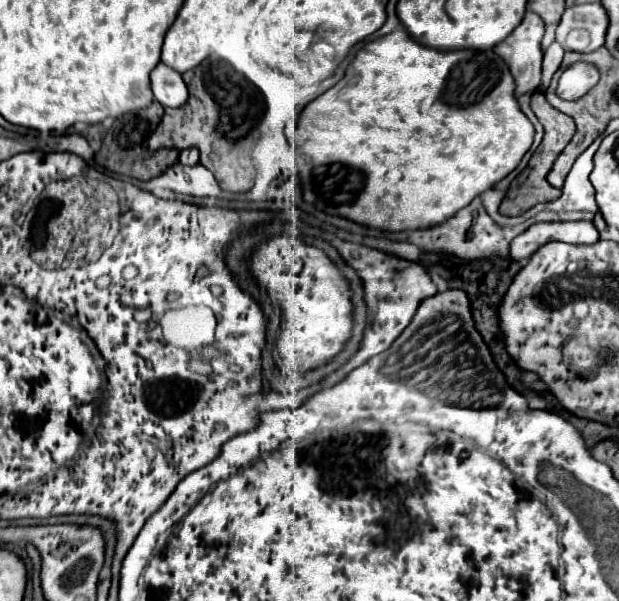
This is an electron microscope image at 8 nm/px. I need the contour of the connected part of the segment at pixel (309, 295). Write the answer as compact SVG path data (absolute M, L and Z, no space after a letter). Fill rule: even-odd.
M278 236L254 252L250 272L284 310L284 328L276 350L286 372L316 368L342 350L352 328L350 288L324 252L306 246L296 236Z

